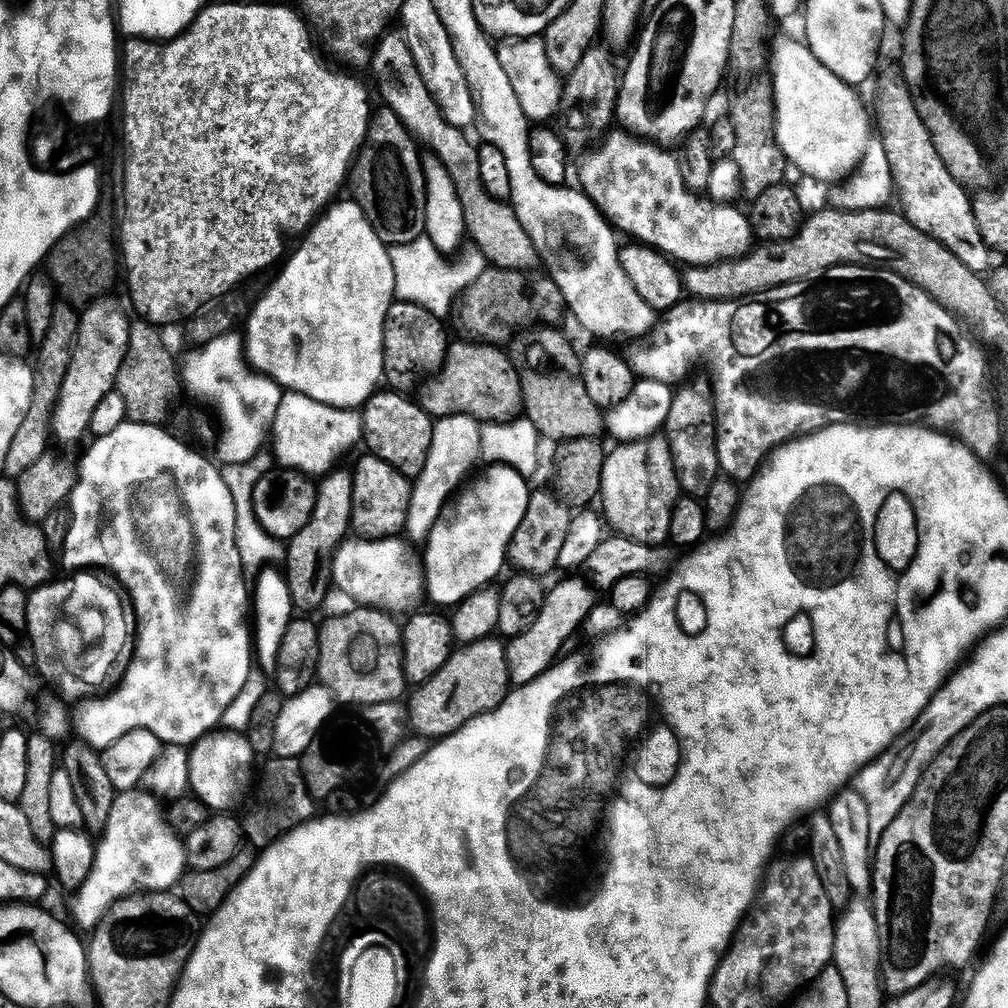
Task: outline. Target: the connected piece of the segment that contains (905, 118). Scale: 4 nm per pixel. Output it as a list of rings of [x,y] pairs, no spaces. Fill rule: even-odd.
[[[903,79],[884,80],[880,84],[880,128],[884,131],[882,143],[889,158],[892,179],[895,187],[897,189],[900,187],[900,196],[904,199],[903,215],[908,217],[915,228],[922,230],[942,246],[946,246],[946,250],[950,250],[950,254],[954,254],[954,258],[958,258],[962,266],[970,266],[970,270],[981,274],[995,272],[1002,257],[988,245],[985,233],[980,233],[980,224],[972,213],[972,200],[968,197],[969,189],[957,182],[954,174],[950,174],[950,170],[946,170],[930,138],[930,130],[926,130],[922,118],[918,118],[918,110]]]

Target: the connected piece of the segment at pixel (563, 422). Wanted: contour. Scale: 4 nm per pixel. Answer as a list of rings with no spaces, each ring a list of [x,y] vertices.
[[[540,326],[521,329],[513,338],[516,344],[516,356],[512,359],[512,365],[517,370],[522,386],[522,405],[525,417],[534,422],[534,426],[540,432],[543,439],[554,440],[556,444],[563,442],[575,442],[586,439],[588,426],[594,428],[599,435],[604,428],[604,416],[602,410],[590,398],[586,391],[585,383],[580,378],[581,364],[579,351],[575,350],[571,342],[554,326]]]

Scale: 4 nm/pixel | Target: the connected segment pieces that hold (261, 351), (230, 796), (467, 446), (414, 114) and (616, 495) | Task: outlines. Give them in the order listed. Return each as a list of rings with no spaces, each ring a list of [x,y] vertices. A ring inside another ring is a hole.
[[[351,198],[341,199],[339,202],[333,203],[331,207],[327,209],[317,219],[312,225],[311,228],[307,231],[306,235],[299,241],[298,246],[300,249],[297,250],[296,253],[289,255],[287,257],[286,263],[288,265],[285,266],[284,269],[280,272],[280,277],[277,278],[276,281],[273,282],[272,285],[268,288],[268,293],[265,294],[264,297],[261,298],[260,301],[255,301],[254,307],[251,309],[250,315],[246,321],[246,329],[248,328],[248,332],[246,331],[246,339],[244,341],[244,350],[246,353],[246,359],[255,371],[259,372],[262,376],[268,376],[270,379],[275,382],[275,384],[279,384],[281,388],[289,391],[289,392],[297,392],[298,394],[302,394],[303,396],[309,396],[310,398],[314,398],[314,402],[322,402],[326,406],[334,406],[335,408],[350,408],[353,410],[363,409],[364,403],[370,399],[371,396],[376,395],[378,389],[381,387],[382,381],[385,379],[384,374],[384,327],[386,326],[386,318],[388,317],[388,311],[390,310],[390,306],[397,299],[396,288],[395,288],[395,276],[394,276],[394,265],[391,261],[391,254],[389,252],[389,245],[384,244],[379,238],[378,234],[374,234],[374,226],[370,226],[370,222],[366,218],[366,214],[362,210],[362,206],[358,206],[355,200]]]
[[[209,734],[196,742],[191,749],[189,764],[189,789],[216,814],[228,814],[234,809],[244,790],[244,784],[252,770],[256,753],[247,737],[240,734]]]
[[[441,416],[435,421],[435,425],[430,458],[426,458],[426,466],[422,474],[415,477],[412,484],[410,510],[404,527],[407,539],[409,541],[412,539],[417,546],[427,541],[442,510],[448,507],[453,497],[461,491],[465,481],[477,471],[476,463],[481,463],[484,455],[481,421],[475,420],[472,416]]]
[[[388,30],[379,39],[372,54],[370,72],[376,75],[376,80],[380,83],[383,103],[394,110],[394,114],[398,114],[409,132],[425,149],[428,147],[427,151],[431,155],[438,157],[442,166],[446,166],[450,178],[454,178],[454,190],[458,190],[458,202],[462,202],[464,227],[470,240],[476,243],[473,244],[475,251],[481,252],[489,265],[498,268],[531,269],[532,259],[535,261],[538,253],[530,234],[515,216],[515,210],[507,203],[494,199],[482,186],[480,148],[472,145],[461,129],[446,122],[438,102],[430,94],[414,62],[414,54],[403,31]]]
[[[653,434],[642,440],[621,443],[616,449],[609,451],[604,457],[602,470],[602,486],[599,499],[604,500],[604,512],[607,523],[612,523],[617,533],[640,544],[663,545],[670,537],[670,518],[674,506],[681,498],[680,483],[672,457],[672,447],[663,435]]]

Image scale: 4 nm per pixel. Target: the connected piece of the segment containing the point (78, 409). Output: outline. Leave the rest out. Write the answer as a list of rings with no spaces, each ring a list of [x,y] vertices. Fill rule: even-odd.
[[[108,302],[89,305],[80,316],[76,349],[52,415],[51,435],[55,443],[57,440],[60,444],[76,444],[84,435],[87,437],[92,426],[94,410],[98,410],[98,402],[102,402],[102,398],[106,398],[106,394],[110,394],[116,388],[116,379],[130,346],[133,321],[128,320],[122,309],[104,303]]]

